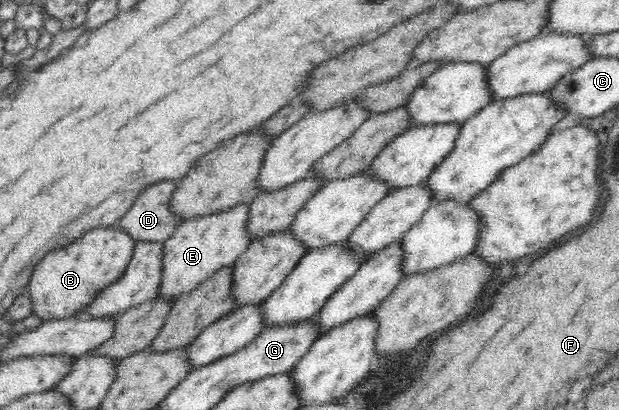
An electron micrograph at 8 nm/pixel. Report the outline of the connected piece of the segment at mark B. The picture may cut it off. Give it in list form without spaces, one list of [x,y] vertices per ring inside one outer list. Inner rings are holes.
[[[93,229],[71,245],[49,251],[33,269],[27,285],[27,297],[35,317],[41,321],[69,318],[81,311],[93,296],[116,280],[131,259],[135,241],[117,229]]]

